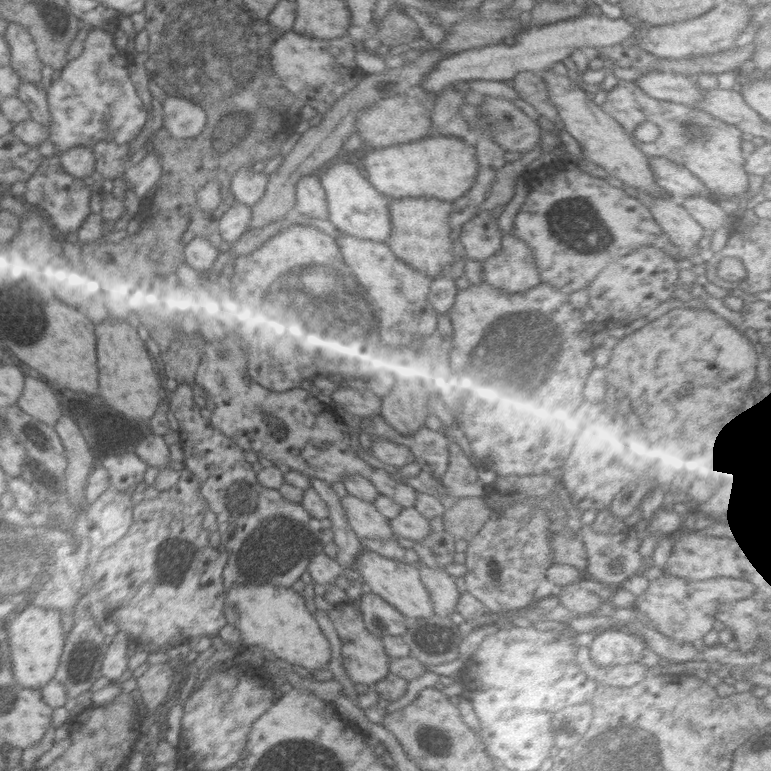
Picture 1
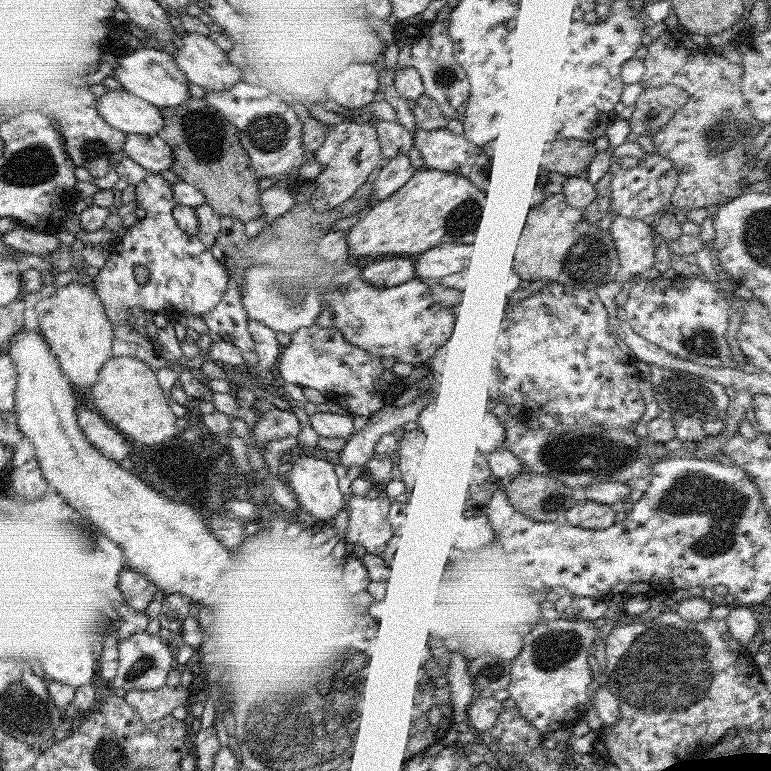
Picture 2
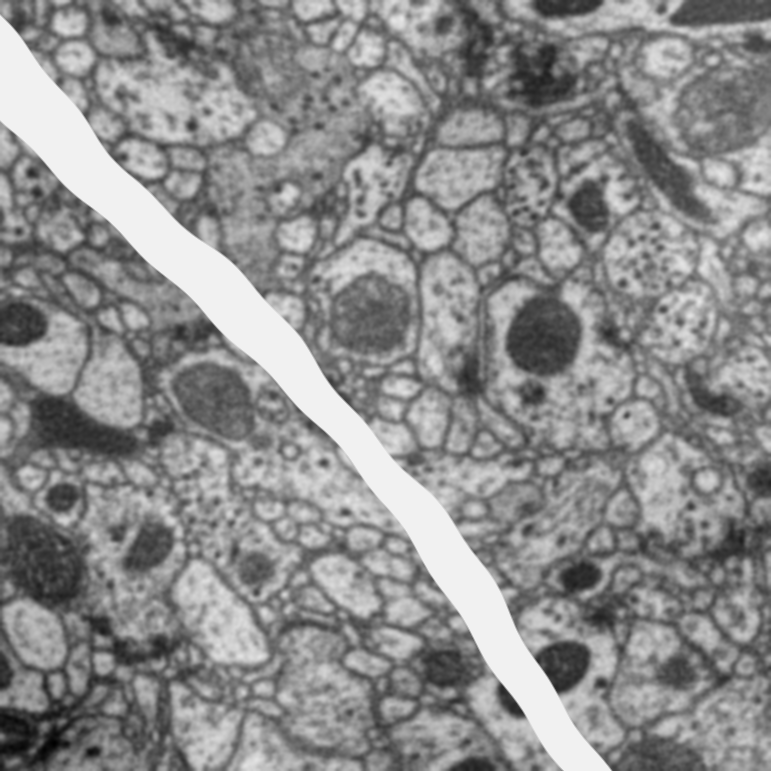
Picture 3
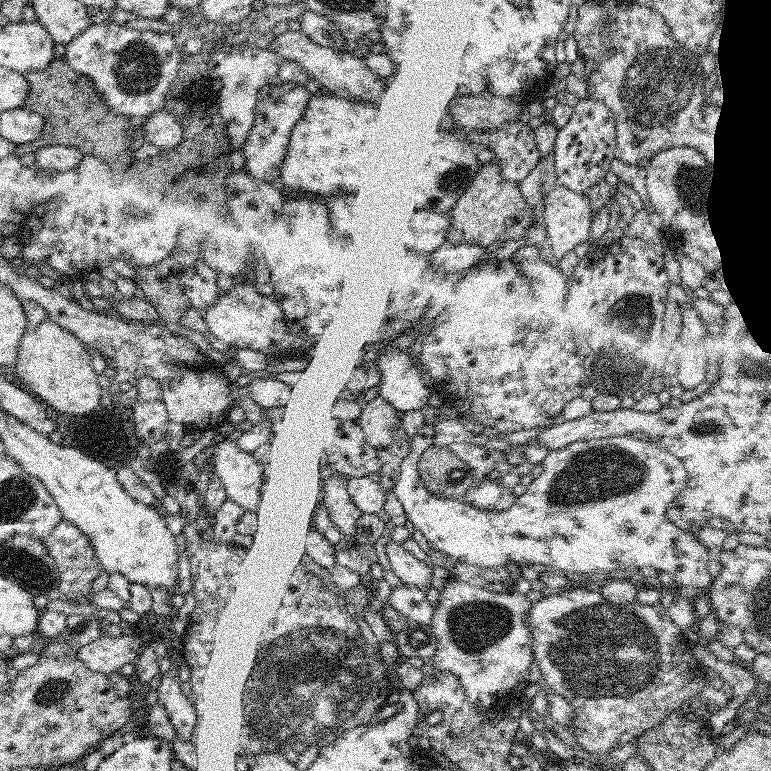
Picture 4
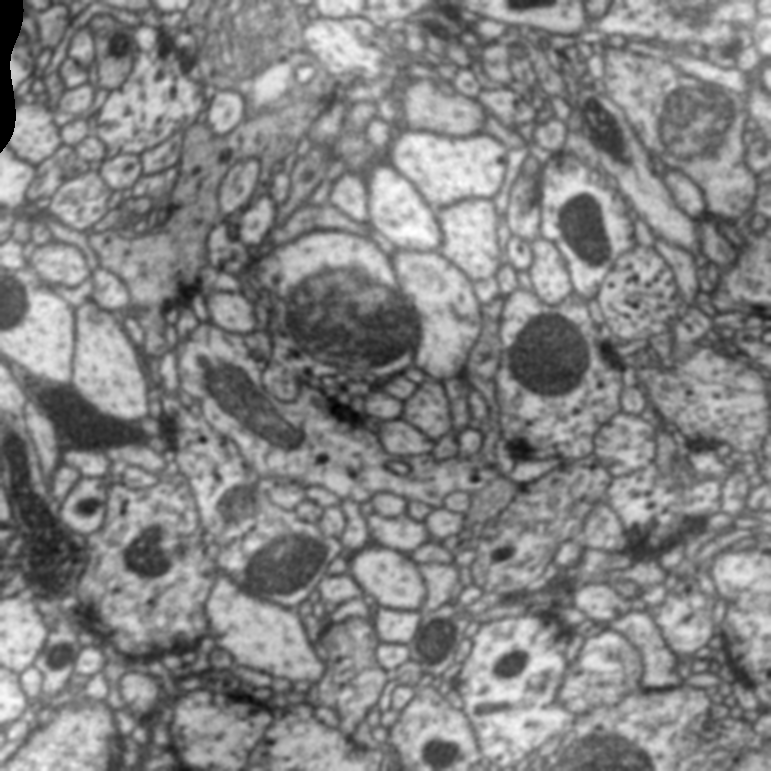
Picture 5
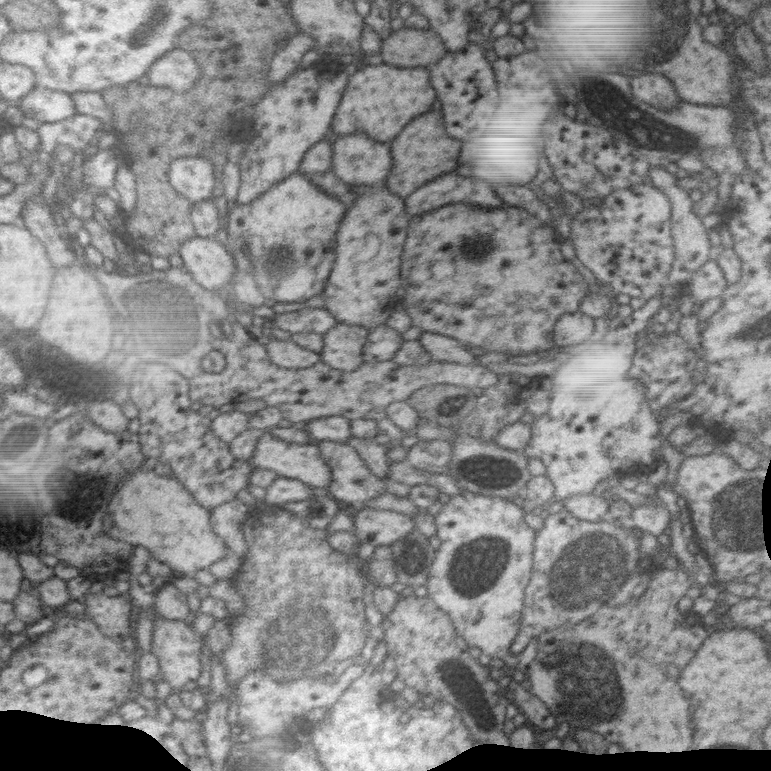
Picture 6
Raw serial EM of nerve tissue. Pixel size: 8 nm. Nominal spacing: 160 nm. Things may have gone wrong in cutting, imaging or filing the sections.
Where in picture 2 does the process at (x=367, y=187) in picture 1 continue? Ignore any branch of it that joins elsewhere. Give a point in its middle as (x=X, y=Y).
(x=445, y=260)

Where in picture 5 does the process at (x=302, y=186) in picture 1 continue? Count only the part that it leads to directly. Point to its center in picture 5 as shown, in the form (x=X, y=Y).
(x=350, y=194)

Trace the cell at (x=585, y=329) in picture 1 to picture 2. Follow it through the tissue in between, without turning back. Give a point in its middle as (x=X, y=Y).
(x=566, y=364)

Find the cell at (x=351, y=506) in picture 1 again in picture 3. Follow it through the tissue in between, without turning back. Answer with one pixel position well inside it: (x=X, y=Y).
(x=382, y=564)

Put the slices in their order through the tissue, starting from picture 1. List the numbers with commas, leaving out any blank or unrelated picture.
1, 5, 3, 6, 4, 2

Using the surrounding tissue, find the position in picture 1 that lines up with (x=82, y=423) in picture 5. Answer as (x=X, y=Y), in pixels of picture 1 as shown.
(x=113, y=429)

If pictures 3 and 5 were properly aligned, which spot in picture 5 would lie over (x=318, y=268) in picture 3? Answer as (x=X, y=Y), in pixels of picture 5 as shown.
(x=279, y=270)

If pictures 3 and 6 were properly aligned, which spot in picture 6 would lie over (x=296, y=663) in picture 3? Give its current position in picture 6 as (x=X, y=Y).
(x=276, y=557)

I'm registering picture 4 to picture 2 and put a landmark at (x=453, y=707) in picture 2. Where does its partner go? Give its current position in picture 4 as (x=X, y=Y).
(x=394, y=682)

